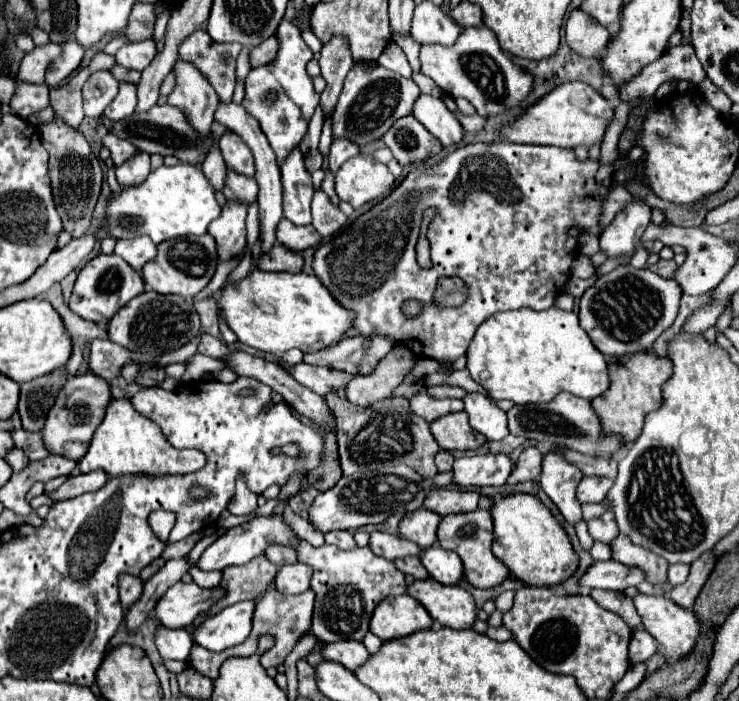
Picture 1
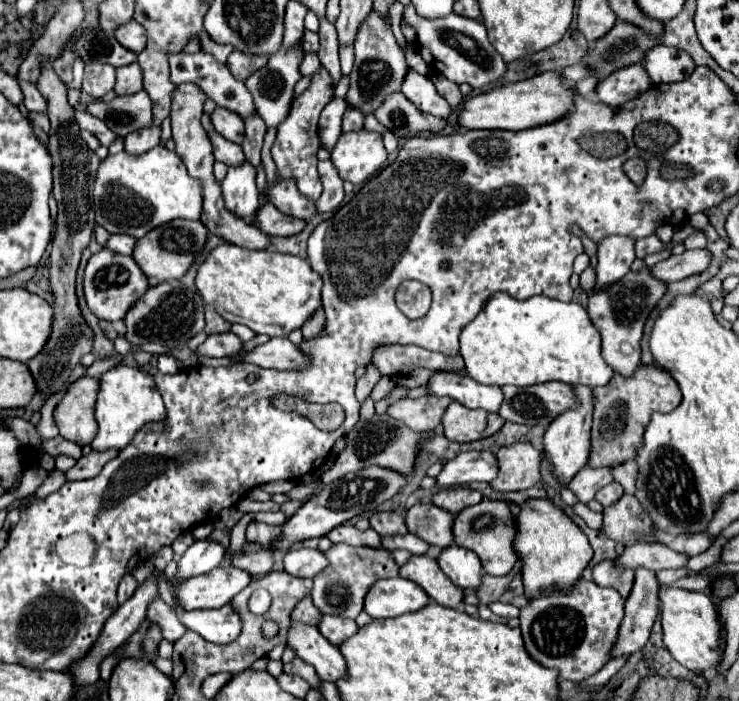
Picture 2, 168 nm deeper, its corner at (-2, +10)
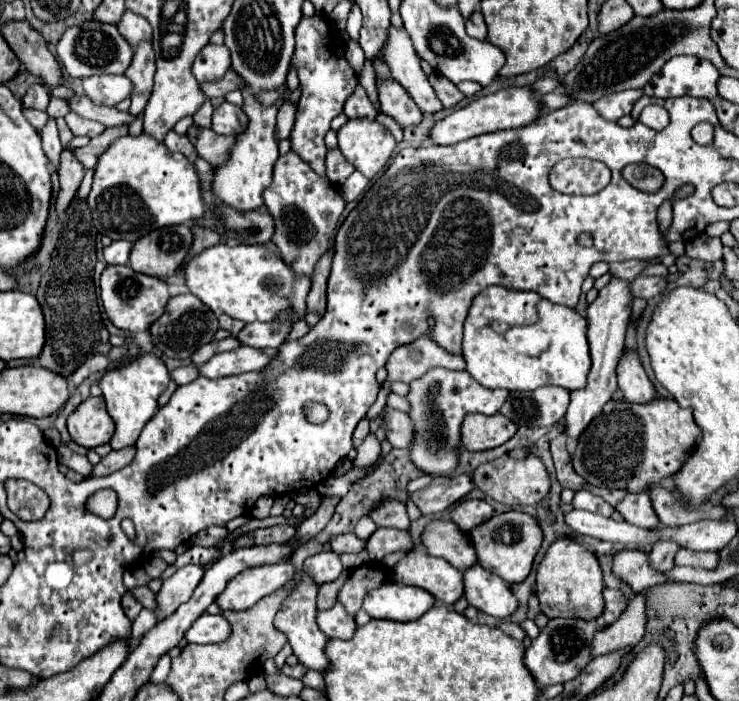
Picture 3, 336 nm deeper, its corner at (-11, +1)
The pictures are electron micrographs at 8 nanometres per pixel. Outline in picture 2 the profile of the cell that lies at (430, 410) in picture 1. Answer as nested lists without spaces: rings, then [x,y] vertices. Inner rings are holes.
[[[421,396],[417,400],[405,398],[405,400],[399,400],[393,406],[389,406],[387,414],[407,422],[407,426],[411,426],[413,430],[427,432],[427,430],[437,428],[443,412],[451,400],[453,398],[449,398],[449,396],[441,396],[441,398],[439,396],[431,396],[431,398]]]

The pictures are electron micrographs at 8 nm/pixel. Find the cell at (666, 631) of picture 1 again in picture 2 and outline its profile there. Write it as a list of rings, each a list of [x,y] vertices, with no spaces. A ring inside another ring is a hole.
[[[659,588],[659,602],[661,602],[661,622],[663,622],[663,642],[671,656],[689,668],[695,674],[703,674],[705,670],[713,668],[719,658],[719,622],[717,610],[705,592],[689,592],[681,588]]]

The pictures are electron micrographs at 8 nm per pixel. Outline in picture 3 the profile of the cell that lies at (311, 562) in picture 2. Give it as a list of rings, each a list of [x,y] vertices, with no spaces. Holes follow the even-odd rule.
[[[326,551],[326,553],[316,553],[312,557],[308,557],[304,561],[304,571],[308,571],[318,585],[328,583],[338,579],[338,575],[342,573],[342,561],[340,555],[334,551]]]

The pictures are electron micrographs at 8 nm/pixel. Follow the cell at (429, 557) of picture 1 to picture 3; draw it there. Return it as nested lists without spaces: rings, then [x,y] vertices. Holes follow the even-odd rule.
[[[480,565],[464,571],[464,585],[468,603],[486,615],[506,619],[518,609],[518,599],[514,597],[510,585]]]

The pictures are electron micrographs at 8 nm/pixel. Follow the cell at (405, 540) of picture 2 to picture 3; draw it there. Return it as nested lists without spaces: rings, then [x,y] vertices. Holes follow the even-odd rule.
[[[378,527],[366,543],[366,551],[370,555],[372,561],[382,561],[384,555],[394,553],[394,551],[410,551],[412,539],[408,531],[400,531],[400,529],[392,529],[392,527]]]

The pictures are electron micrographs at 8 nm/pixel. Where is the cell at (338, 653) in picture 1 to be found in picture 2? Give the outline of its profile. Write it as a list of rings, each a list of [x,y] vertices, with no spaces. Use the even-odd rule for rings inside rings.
[[[323,616],[321,624],[319,624],[319,632],[335,646],[341,646],[345,640],[349,640],[353,634],[357,634],[357,624],[355,620],[347,620],[347,618],[331,618],[331,616]]]

